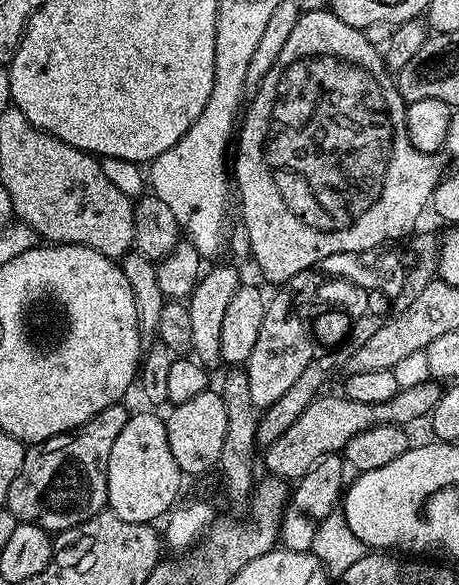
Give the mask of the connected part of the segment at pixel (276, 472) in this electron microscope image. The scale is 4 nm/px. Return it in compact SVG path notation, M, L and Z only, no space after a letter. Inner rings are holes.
M429 380L415 387L404 387L399 389L398 395L384 404L360 404L356 400L345 396L339 398L326 398L319 396L315 398L300 416L296 416L292 428L288 428L272 445L265 447L266 466L275 478L297 480L303 478L328 454L338 454L345 451L348 440L360 432L364 432L373 426L401 426L406 422L414 422L417 418L425 419L436 408L440 400L443 387L437 381Z

